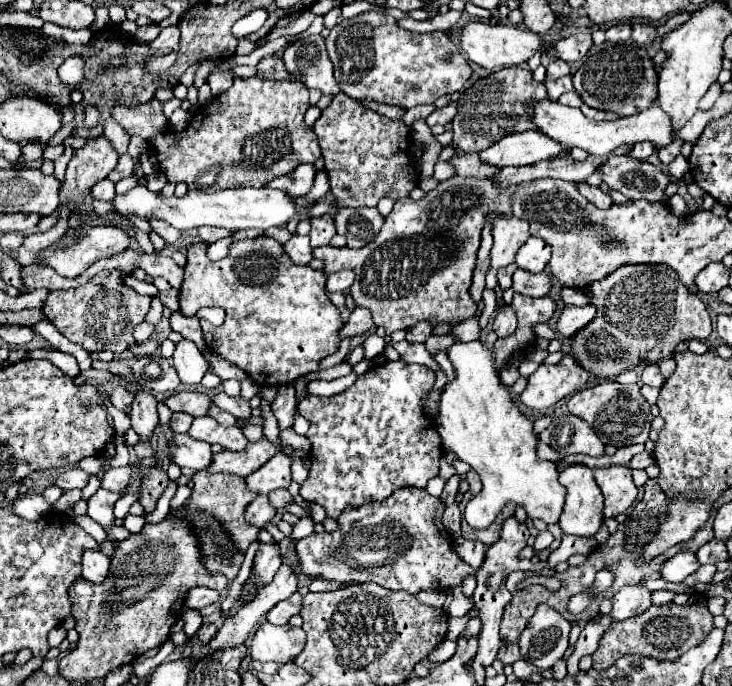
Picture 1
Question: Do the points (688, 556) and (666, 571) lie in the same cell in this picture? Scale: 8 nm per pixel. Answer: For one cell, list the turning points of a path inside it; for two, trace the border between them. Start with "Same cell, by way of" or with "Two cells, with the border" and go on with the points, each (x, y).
Same cell, by way of (677, 568)

